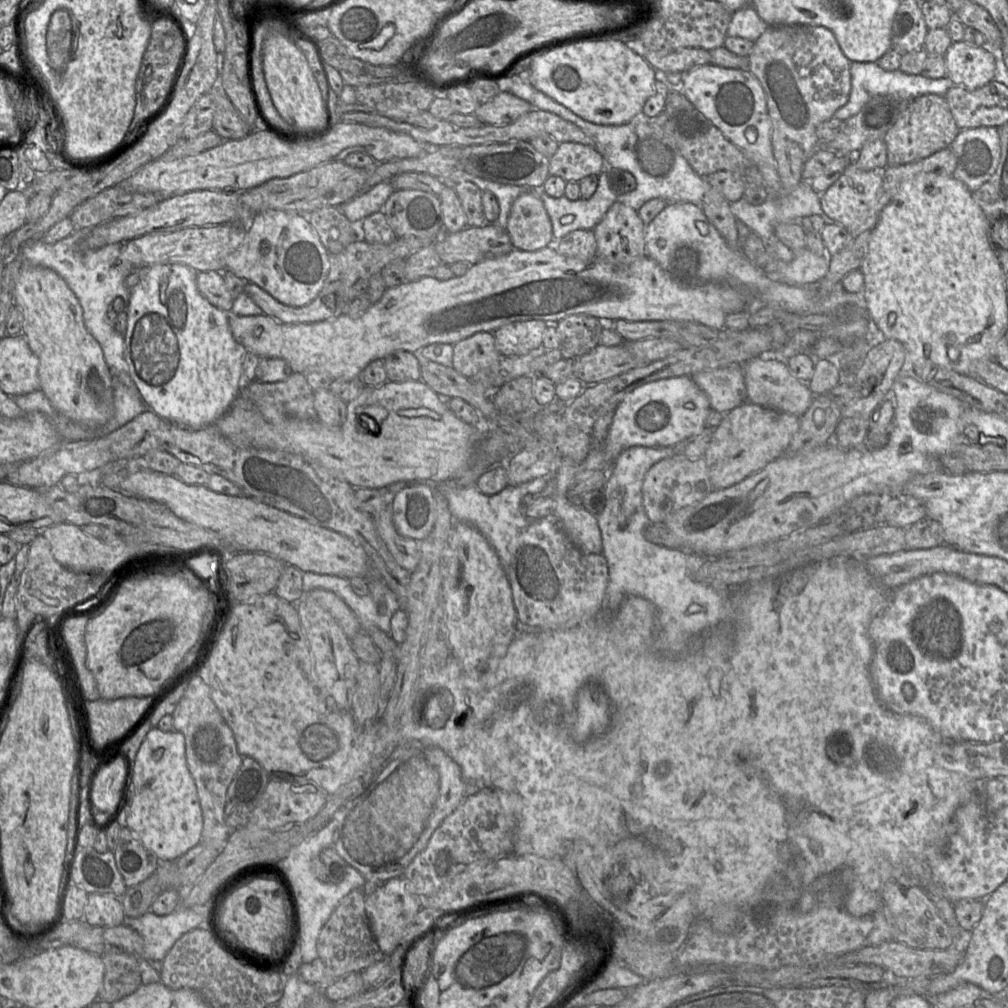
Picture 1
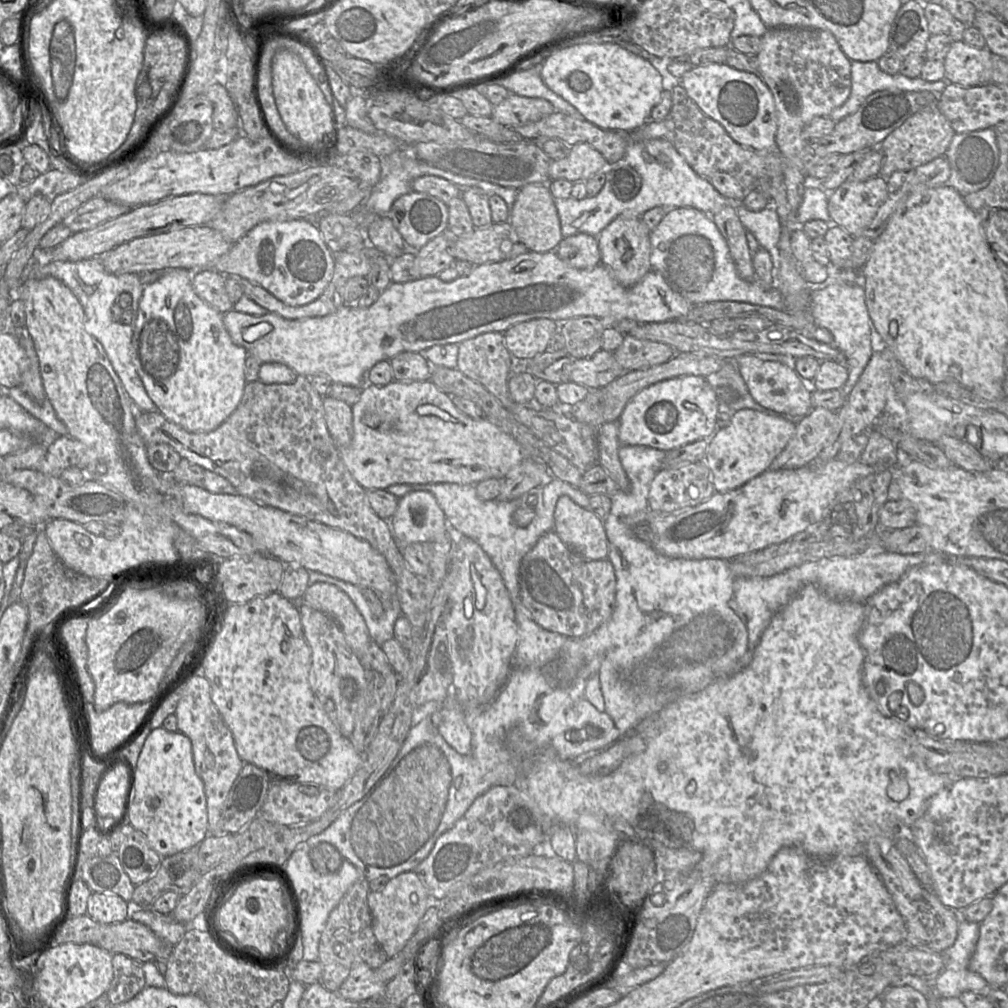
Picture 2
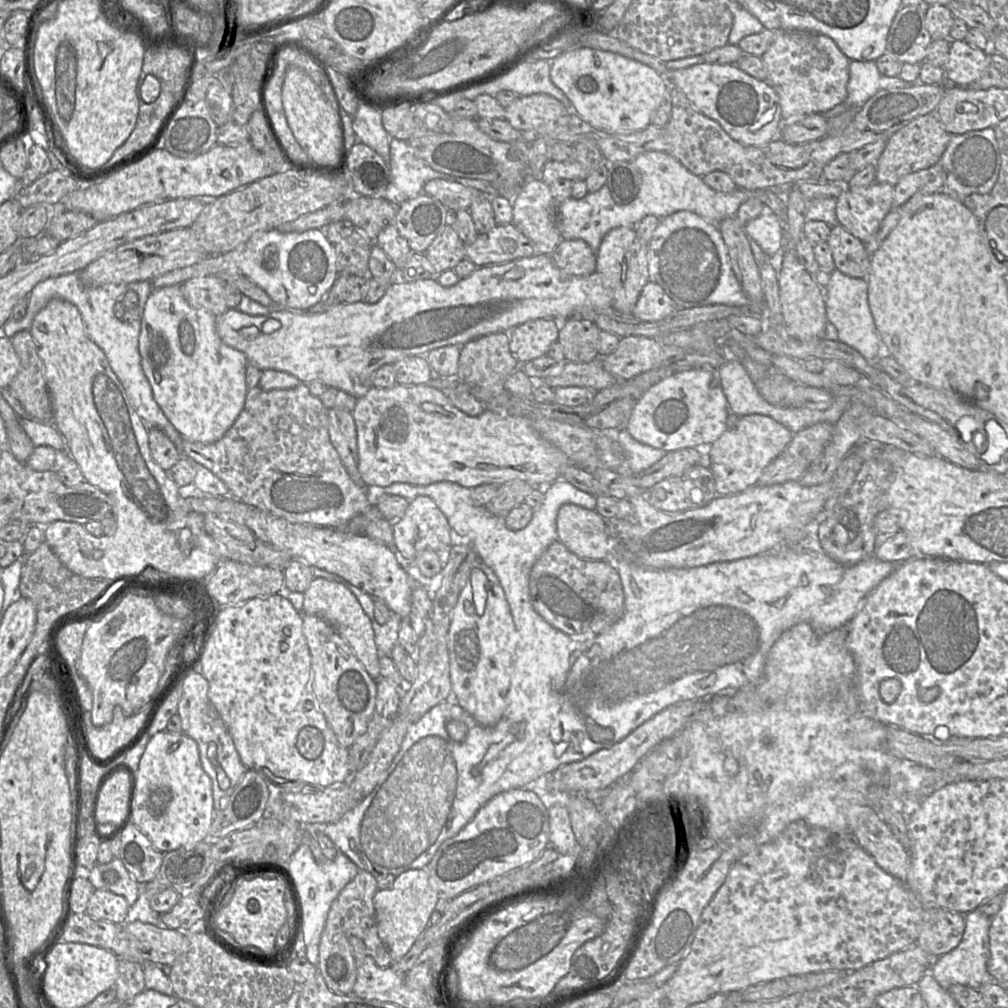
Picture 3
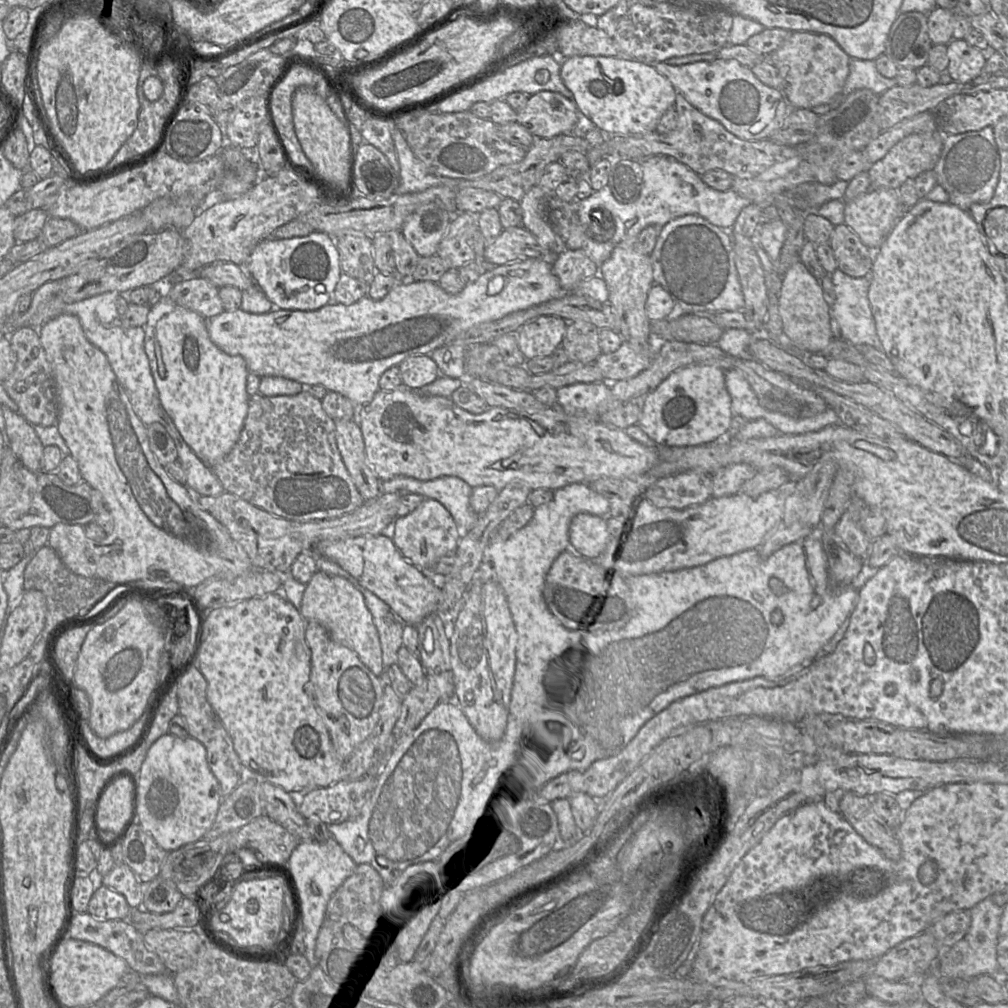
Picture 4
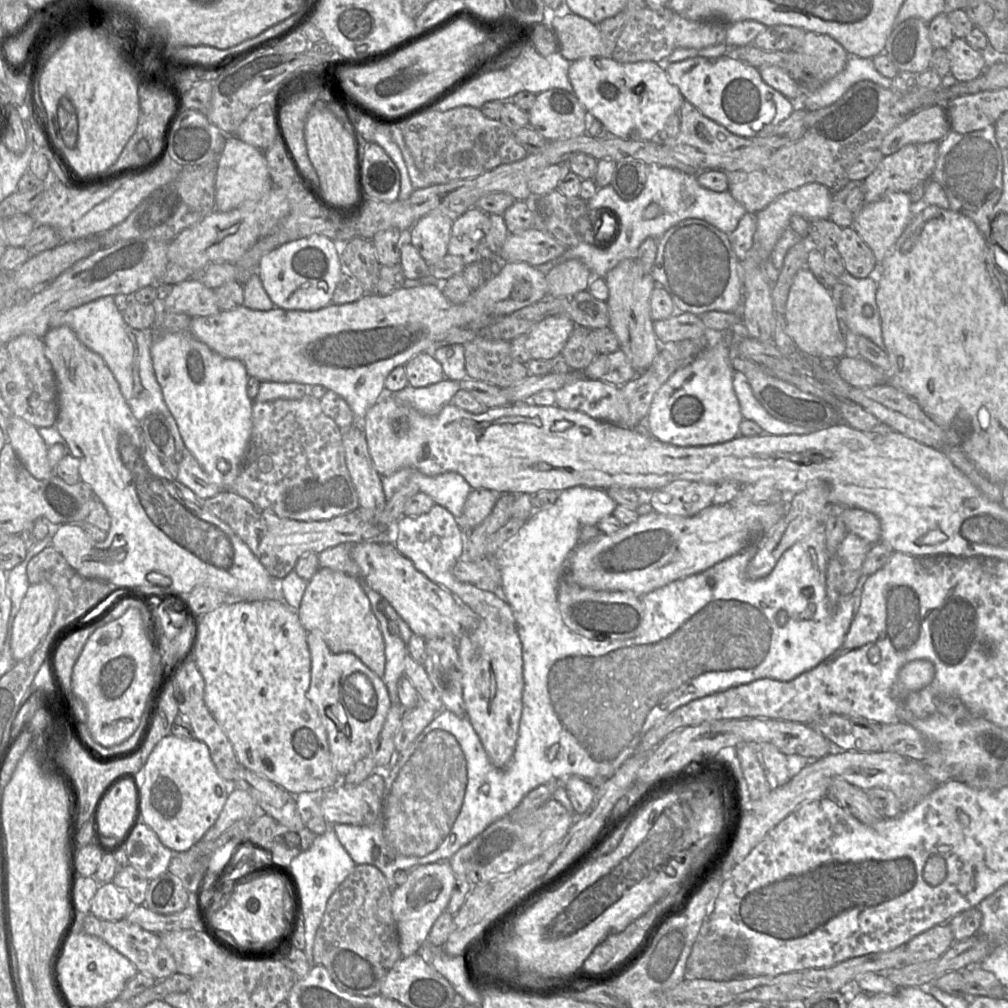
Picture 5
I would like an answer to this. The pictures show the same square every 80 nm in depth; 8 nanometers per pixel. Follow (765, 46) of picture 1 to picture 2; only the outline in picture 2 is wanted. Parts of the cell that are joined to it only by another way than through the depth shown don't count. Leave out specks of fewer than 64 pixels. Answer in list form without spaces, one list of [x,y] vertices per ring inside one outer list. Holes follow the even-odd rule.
[[[784,27],[768,29],[761,37],[761,48],[756,58],[758,61],[757,73],[773,95],[777,116],[775,143],[783,160],[783,178],[788,204],[790,210],[796,214],[803,198],[806,179],[806,174],[801,171],[800,159],[800,153],[807,143],[802,137],[802,130],[814,117],[829,116],[835,108],[841,106],[848,99],[851,92],[851,60],[847,58],[835,37],[828,31]]]

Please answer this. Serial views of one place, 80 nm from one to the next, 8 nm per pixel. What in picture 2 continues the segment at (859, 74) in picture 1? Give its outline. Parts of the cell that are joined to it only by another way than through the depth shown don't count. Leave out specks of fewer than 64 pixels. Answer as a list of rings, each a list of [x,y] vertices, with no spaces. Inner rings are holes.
[[[851,61],[851,92],[848,99],[829,115],[835,122],[857,111],[874,92],[888,89],[902,91],[929,91],[939,95],[947,85],[943,80],[929,82],[921,77],[908,78],[900,72],[890,75],[882,71],[877,61]]]

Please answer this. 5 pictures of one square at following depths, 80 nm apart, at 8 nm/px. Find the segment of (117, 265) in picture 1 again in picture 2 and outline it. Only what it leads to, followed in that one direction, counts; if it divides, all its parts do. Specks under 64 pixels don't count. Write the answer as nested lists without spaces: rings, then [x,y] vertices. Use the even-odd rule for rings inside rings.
[[[93,257],[77,262],[51,261],[48,264],[33,262],[29,268],[29,278],[54,277],[64,283],[79,299],[85,313],[85,329],[94,336],[104,347],[107,356],[119,376],[126,392],[143,412],[158,411],[155,403],[149,397],[143,382],[138,375],[131,358],[131,342],[134,333],[132,325],[115,322],[112,318],[112,306],[117,303],[117,298],[122,293],[132,296],[131,310],[137,312],[138,305],[145,286],[140,282],[139,274],[108,272],[100,257]]]

